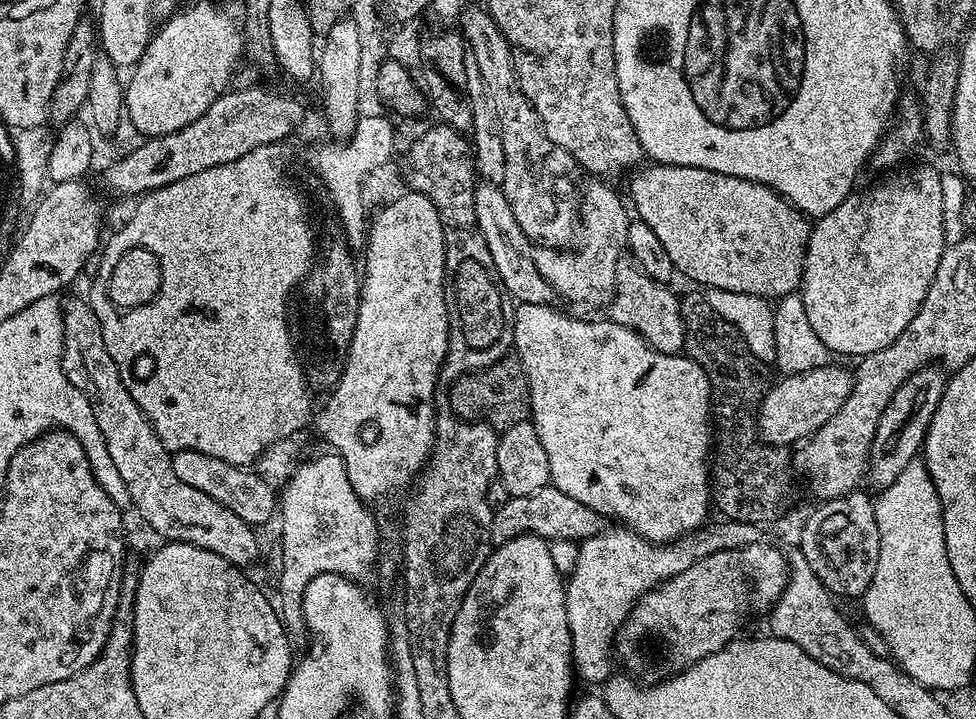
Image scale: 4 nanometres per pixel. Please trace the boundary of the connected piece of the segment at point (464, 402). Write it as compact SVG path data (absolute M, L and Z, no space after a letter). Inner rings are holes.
M512 354L475 372L465 372L457 380L452 381L447 393L448 405L455 416L469 422L489 424L497 433L506 431L510 426L525 423L532 410L528 375L524 364Z

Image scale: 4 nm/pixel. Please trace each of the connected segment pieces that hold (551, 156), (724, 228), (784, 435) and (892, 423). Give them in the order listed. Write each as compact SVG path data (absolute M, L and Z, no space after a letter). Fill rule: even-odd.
M469 6L465 8L460 14L458 28L466 41L471 63L476 63L473 64L474 70L480 76L484 87L484 97L488 99L492 118L496 121L496 129L502 138L502 154L505 155L506 164L502 187L506 202L510 202L510 210L514 213L514 219L518 222L518 226L522 226L522 234L526 234L526 238L533 245L567 249L577 235L580 214L581 193L578 191L578 184L576 188L576 172L578 173L576 160L566 150L562 150L562 146L554 146L554 142L550 142L550 138L546 138L544 123L538 118L538 114L532 103L526 98L526 94L522 94L522 86L518 82L512 61L512 48L498 30L487 7Z
M659 162L649 163L649 168L644 168L645 166L640 166L635 169L631 173L632 176L632 185L629 186L628 192L632 195L632 204L631 207L634 209L636 207L636 212L638 215L639 223L645 224L646 226L650 226L650 230L654 230L654 234L658 237L658 242L662 242L662 246L666 250L666 254L670 254L670 262L672 263L673 269L677 273L680 272L685 276L688 280L693 280L696 284L705 284L705 289L711 290L716 289L718 291L736 291L738 294L748 294L754 296L761 296L763 298L779 298L782 296L790 296L793 295L801 287L802 281L804 279L804 255L806 254L806 250L808 249L808 239L812 234L812 224L810 223L809 217L805 216L803 212L800 212L792 205L791 202L785 200L783 195L775 188L768 188L765 184L759 184L758 182L754 182L753 180L747 180L746 178L734 178L733 176L727 176L726 174L718 174L714 170L702 170L701 168L695 168L694 166L678 166L677 164L662 164Z
M835 362L821 368L784 376L773 383L760 404L758 432L768 446L792 446L816 432L850 398L854 376L851 371L839 368ZM796 440L796 441L795 441ZM793 443L793 444L792 444Z
M943 367L919 368L908 375L902 386L898 386L894 398L890 398L886 410L882 410L882 418L878 418L878 430L874 430L874 442L870 446L866 469L867 483L872 483L876 490L888 488L890 482L894 482L898 474L902 474L902 470L906 470L906 466L921 455L945 383L946 372Z

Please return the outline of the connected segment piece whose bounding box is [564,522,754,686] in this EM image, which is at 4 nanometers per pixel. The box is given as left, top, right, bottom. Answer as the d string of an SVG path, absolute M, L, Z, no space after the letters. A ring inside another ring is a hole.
M728 522L725 528L705 526L688 532L685 536L666 544L652 544L627 527L617 527L617 532L605 530L579 545L577 562L567 577L564 597L566 618L572 635L572 659L575 671L584 680L596 686L603 685L613 675L614 637L625 618L644 593L664 580L690 570L694 562L710 554L744 542L754 532L753 525Z

